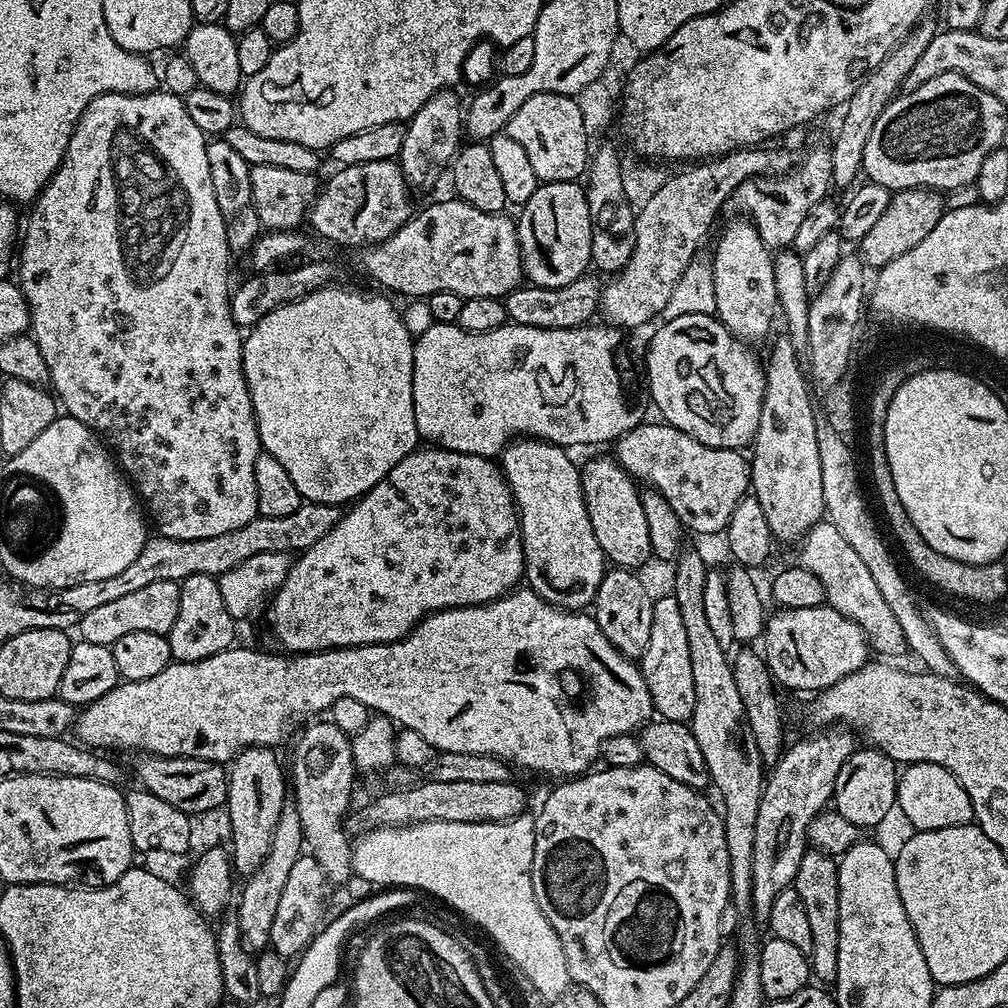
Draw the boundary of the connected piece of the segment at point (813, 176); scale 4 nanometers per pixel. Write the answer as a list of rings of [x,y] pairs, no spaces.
[[[831,147],[812,148],[804,156],[804,161],[797,163],[793,171],[787,174],[777,174],[774,176],[755,176],[752,180],[744,180],[742,186],[738,186],[732,192],[730,201],[731,207],[736,207],[737,213],[743,214],[747,219],[752,221],[752,225],[758,230],[762,242],[770,250],[784,250],[794,242],[794,234],[798,234],[798,226],[806,219],[806,214],[818,206],[829,195],[828,188],[833,187],[832,167],[830,158],[832,157]]]

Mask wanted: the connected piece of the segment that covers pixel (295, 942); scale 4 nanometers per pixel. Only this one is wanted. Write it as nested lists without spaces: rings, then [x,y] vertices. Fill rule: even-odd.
[[[311,854],[300,855],[298,862],[294,862],[290,870],[286,887],[282,889],[282,899],[278,901],[278,910],[274,913],[274,923],[270,926],[271,951],[285,958],[296,958],[303,953],[322,927],[328,891],[328,876],[322,870],[322,866],[318,866]]]

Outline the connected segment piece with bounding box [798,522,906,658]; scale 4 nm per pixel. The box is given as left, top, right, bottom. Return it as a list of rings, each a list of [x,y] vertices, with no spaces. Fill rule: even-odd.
[[[821,522],[816,524],[799,541],[800,560],[799,567],[810,570],[822,582],[826,590],[828,599],[827,607],[838,610],[850,622],[857,626],[868,635],[868,643],[871,651],[885,652],[885,657],[896,658],[901,651],[905,651],[906,645],[902,626],[898,626],[898,618],[894,618],[894,610],[890,610],[890,605],[886,603],[886,598],[882,598],[882,590],[878,590],[878,582],[874,582],[874,574],[870,574],[870,569],[862,558],[858,558],[858,553],[833,524]]]

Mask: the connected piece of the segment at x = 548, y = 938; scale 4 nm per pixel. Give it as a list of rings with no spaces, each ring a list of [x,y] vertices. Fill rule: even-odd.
[[[525,814],[515,816],[513,820],[503,820],[502,822],[442,822],[441,820],[430,820],[421,824],[405,824],[403,826],[376,826],[359,841],[355,841],[352,849],[352,871],[355,875],[366,878],[373,886],[387,886],[388,888],[421,888],[424,892],[429,892],[432,896],[437,896],[440,900],[445,900],[452,908],[457,908],[464,916],[469,916],[480,928],[488,931],[488,936],[508,955],[508,960],[513,964],[516,972],[526,974],[530,978],[530,983],[534,985],[534,990],[542,994],[544,999],[551,1002],[558,999],[565,990],[572,984],[572,979],[566,966],[566,950],[562,950],[562,942],[558,934],[554,934],[554,926],[546,922],[546,914],[542,914],[542,906],[538,906],[538,898],[534,898],[534,882],[532,881],[532,863],[534,862],[534,834],[536,833],[536,821],[531,815]]]

